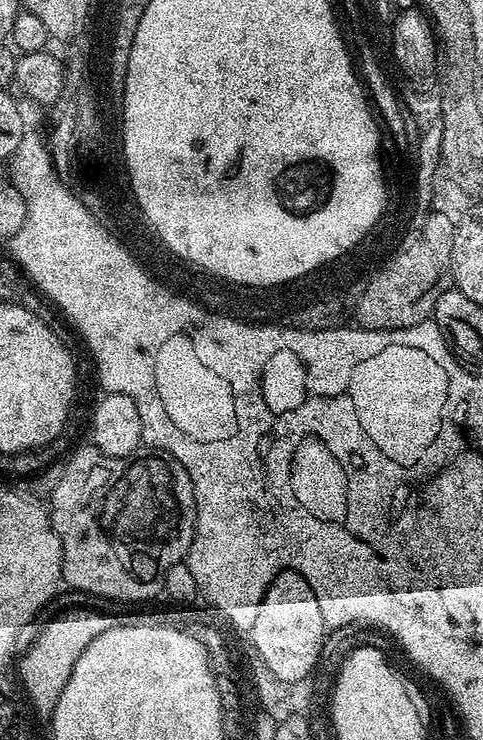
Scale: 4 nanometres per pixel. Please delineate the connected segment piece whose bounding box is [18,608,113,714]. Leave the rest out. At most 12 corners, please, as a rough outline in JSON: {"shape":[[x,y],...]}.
{"shape":[[76,608],[43,625],[18,660],[30,706],[50,714],[108,610]]}

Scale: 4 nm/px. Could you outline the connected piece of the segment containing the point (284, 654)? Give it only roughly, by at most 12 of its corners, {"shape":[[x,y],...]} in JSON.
{"shape":[[302,573],[277,574],[254,644],[278,678],[319,665],[322,606]]}

